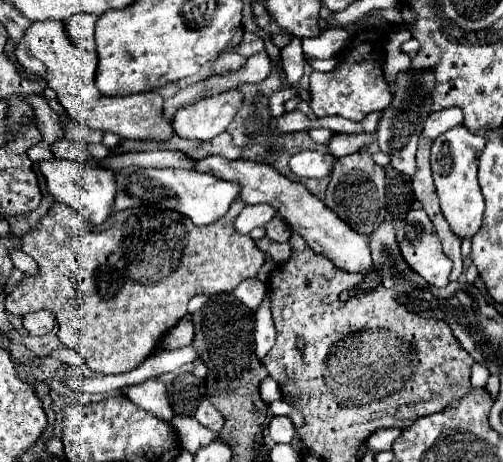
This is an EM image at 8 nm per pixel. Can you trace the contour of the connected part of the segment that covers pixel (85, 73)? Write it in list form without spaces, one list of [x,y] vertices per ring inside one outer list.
[[[32,23],[30,29],[24,33],[24,39],[16,45],[16,57],[26,73],[38,75],[40,79],[48,81],[48,85],[58,93],[58,101],[74,121],[84,123],[90,129],[108,131],[134,141],[166,143],[174,137],[172,121],[164,115],[162,109],[142,117],[142,113],[132,111],[128,97],[108,97],[96,89],[97,54],[95,51],[80,51],[80,47],[72,47],[72,41],[64,31],[64,23]]]

